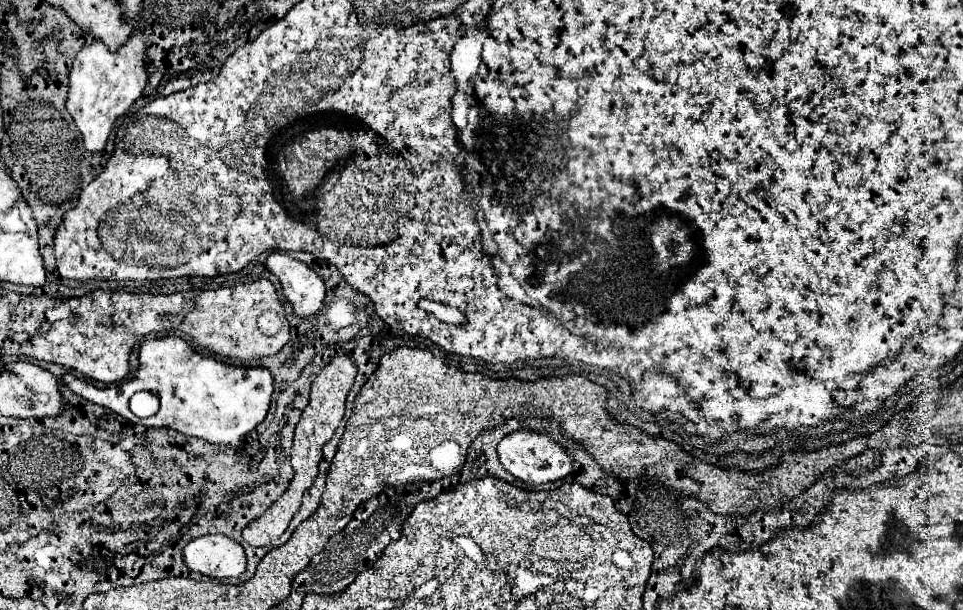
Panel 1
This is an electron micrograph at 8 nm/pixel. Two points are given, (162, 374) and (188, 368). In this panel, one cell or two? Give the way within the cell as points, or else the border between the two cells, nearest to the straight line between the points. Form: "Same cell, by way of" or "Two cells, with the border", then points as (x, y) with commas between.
Same cell, by way of (175, 368)

